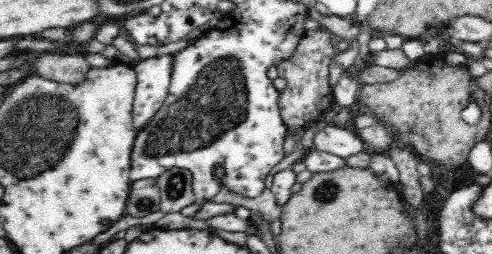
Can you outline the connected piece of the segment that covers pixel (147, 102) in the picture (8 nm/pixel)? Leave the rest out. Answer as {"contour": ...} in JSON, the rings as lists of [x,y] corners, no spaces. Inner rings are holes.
{"contour":[[[170,54],[141,60],[134,67],[138,80],[132,110],[134,133],[137,135],[161,110],[168,96],[171,76]]]}

